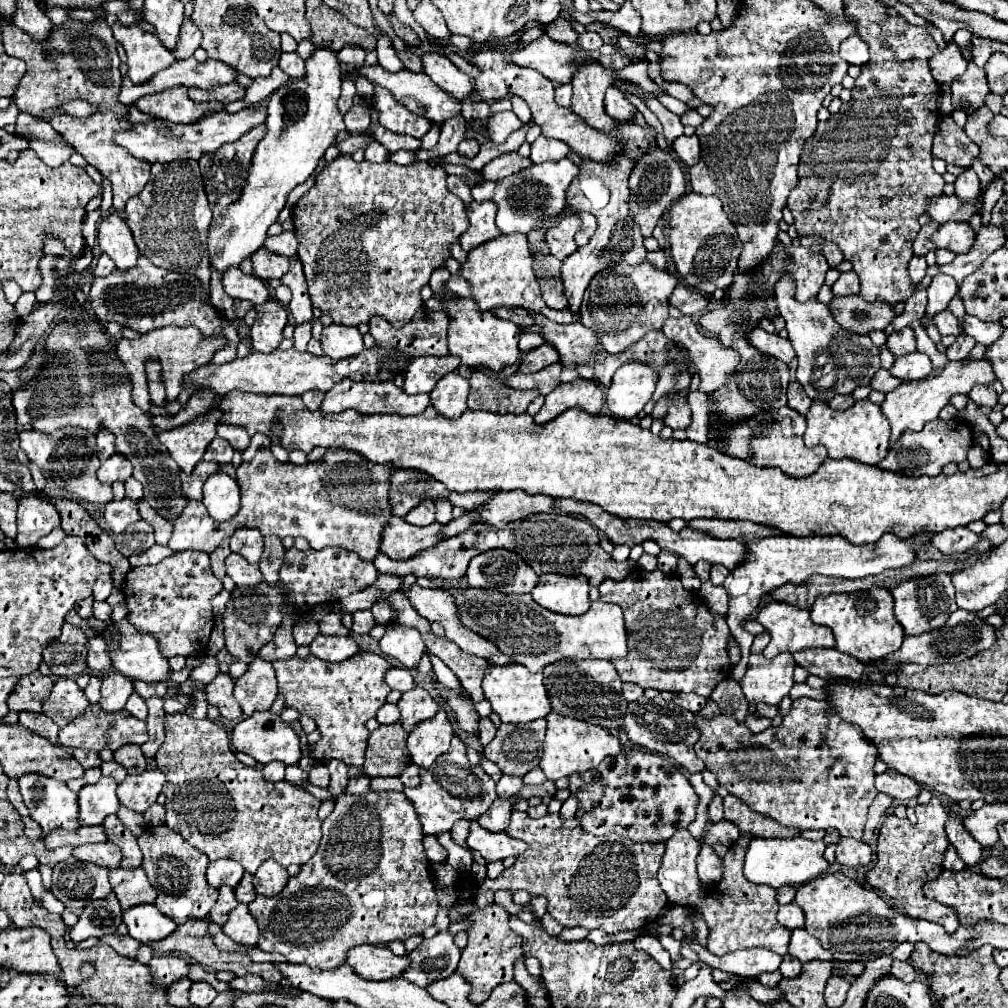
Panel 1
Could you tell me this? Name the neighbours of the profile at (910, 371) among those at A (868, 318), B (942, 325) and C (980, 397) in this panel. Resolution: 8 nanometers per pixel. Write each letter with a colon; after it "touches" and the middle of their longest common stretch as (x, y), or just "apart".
A: apart
B: apart
C: apart

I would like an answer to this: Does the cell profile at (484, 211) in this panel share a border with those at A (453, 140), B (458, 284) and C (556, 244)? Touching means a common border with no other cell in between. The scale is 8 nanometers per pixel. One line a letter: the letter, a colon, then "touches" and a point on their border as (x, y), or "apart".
A: apart
B: apart
C: apart

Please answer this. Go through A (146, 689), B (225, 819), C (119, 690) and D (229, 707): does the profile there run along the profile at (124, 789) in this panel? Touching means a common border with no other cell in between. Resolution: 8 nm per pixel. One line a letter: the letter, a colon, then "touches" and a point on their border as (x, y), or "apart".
A: apart
B: touches (165, 776)
C: apart
D: apart

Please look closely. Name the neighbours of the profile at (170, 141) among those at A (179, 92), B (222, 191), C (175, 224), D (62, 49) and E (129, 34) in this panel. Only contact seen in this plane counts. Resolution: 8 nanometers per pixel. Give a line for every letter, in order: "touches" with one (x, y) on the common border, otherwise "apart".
A: touches (177, 122)
B: touches (215, 149)
C: touches (174, 160)
D: touches (127, 149)
E: apart

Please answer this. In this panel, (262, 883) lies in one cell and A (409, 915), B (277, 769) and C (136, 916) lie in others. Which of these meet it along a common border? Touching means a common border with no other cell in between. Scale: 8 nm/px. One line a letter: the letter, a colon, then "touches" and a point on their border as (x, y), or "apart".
A: touches (277, 893)
B: apart
C: apart

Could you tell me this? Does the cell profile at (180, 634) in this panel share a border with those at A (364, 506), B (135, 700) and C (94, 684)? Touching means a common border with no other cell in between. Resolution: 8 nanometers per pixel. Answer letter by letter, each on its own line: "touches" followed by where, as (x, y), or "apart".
A: touches (193, 549)
B: apart
C: apart

